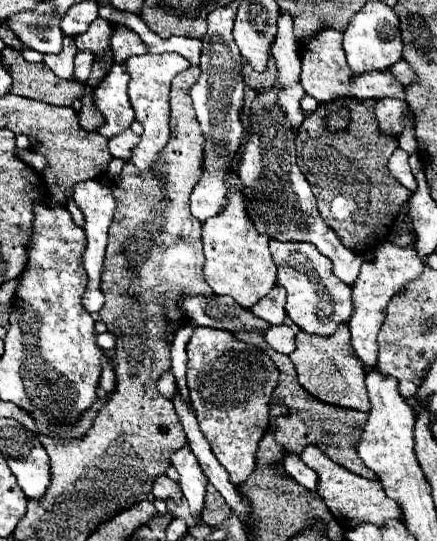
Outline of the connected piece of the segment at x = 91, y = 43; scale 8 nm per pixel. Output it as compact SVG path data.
M96 19L90 23L86 33L74 37L76 49L78 51L90 51L94 57L104 57L110 51L112 31L114 31L112 23L108 23L104 19Z

